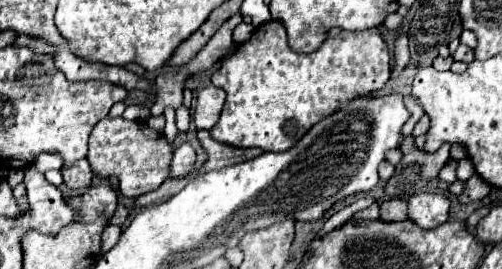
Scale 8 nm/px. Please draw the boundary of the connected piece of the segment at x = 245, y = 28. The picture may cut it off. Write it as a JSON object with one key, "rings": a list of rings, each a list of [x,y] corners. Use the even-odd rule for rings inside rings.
{"rings":[[[238,24],[236,26],[236,30],[234,30],[234,42],[236,44],[242,44],[242,42],[246,42],[248,38],[250,38],[250,34],[252,34],[252,30],[254,30],[254,26],[252,24]]]}

